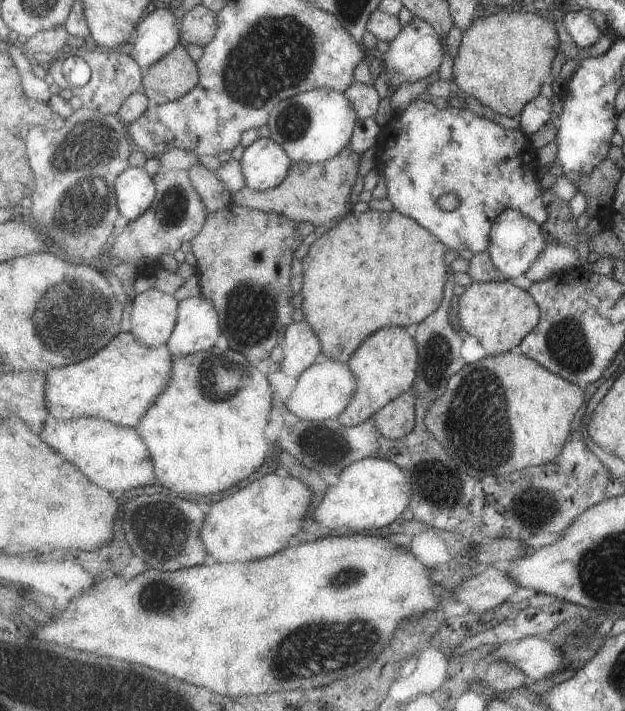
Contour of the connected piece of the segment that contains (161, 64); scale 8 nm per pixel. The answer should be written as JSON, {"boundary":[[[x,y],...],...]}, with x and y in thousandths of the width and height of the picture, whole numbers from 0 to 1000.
{"boundary":[[[296,62],[243,90],[230,105],[230,129],[243,146],[264,146],[293,138],[320,118],[320,98]]]}

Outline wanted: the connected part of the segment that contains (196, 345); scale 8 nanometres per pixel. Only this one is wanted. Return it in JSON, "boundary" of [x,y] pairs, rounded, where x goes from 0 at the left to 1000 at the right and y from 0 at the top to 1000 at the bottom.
{"boundary":[[[328,416],[299,418],[288,425],[282,463],[269,485],[282,504],[339,491],[354,473],[352,442]]]}

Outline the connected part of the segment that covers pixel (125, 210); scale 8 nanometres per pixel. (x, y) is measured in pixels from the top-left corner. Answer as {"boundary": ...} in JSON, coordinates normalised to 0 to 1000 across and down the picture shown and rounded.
{"boundary":[[[205,236],[186,256],[194,301],[206,311],[216,311],[243,293],[251,269],[250,252],[232,236]]]}

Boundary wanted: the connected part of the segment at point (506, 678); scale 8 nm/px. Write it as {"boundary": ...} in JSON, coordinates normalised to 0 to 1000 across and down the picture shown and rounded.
{"boundary":[[[786,927],[773,959],[790,970],[792,977],[800,977],[837,965],[843,956],[842,948],[837,948],[834,942],[810,928]]]}

